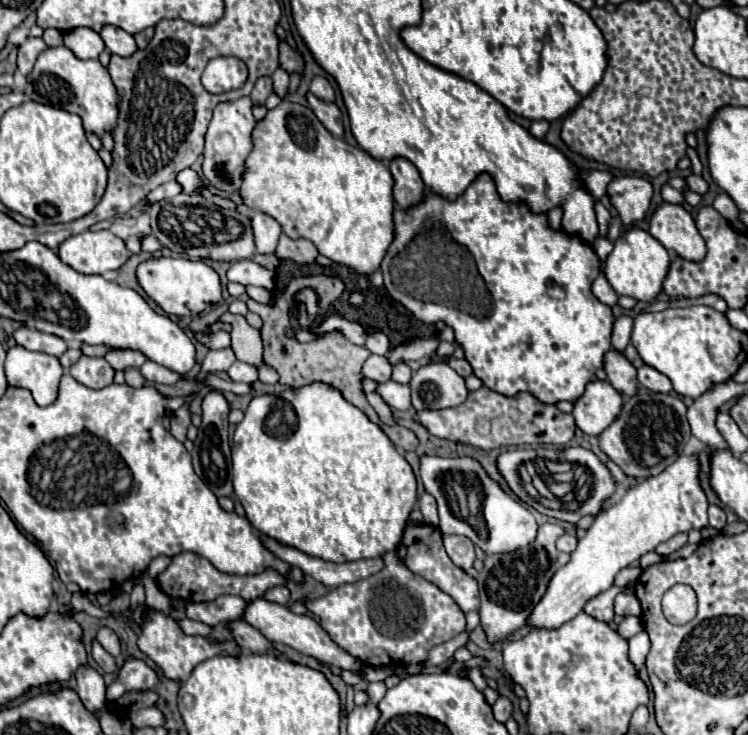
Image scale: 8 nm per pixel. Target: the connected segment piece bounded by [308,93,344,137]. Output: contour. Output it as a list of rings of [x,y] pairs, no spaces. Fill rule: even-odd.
[[[308,93],[308,105],[310,109],[316,113],[316,117],[320,119],[320,123],[336,137],[344,137],[344,127],[342,127],[342,115],[340,109],[334,103],[324,103],[318,97],[314,97],[312,93]]]

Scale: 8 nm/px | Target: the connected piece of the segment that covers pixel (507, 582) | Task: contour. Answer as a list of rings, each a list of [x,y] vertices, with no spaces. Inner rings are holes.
[[[546,523],[538,529],[538,537],[532,545],[518,549],[514,553],[488,555],[484,561],[484,571],[478,575],[480,585],[480,625],[484,627],[490,641],[498,641],[508,637],[526,625],[526,619],[532,607],[542,599],[550,577],[556,573],[556,539],[564,535],[564,529],[552,523]]]

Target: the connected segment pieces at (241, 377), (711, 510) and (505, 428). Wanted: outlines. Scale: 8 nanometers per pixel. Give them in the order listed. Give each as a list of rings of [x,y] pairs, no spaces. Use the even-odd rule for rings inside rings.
[[[236,361],[236,363],[228,369],[228,375],[230,375],[232,381],[256,383],[256,381],[258,381],[258,367],[248,365],[248,363],[242,363],[242,361]]]
[[[718,505],[708,507],[708,519],[710,519],[710,525],[716,529],[724,529],[726,525],[726,513]]]
[[[480,387],[472,391],[468,399],[452,409],[440,411],[422,411],[418,421],[436,437],[448,441],[468,443],[480,449],[498,449],[498,447],[522,447],[522,445],[566,445],[576,431],[574,417],[562,413],[556,405],[542,405],[532,393],[518,393],[518,397],[502,397],[492,389]]]

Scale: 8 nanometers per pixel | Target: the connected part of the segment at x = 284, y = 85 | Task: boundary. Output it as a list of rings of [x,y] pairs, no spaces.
[[[278,67],[278,69],[274,71],[272,79],[274,79],[274,91],[276,91],[280,97],[284,97],[284,95],[286,95],[286,89],[288,89],[288,73],[286,73],[282,67]]]

